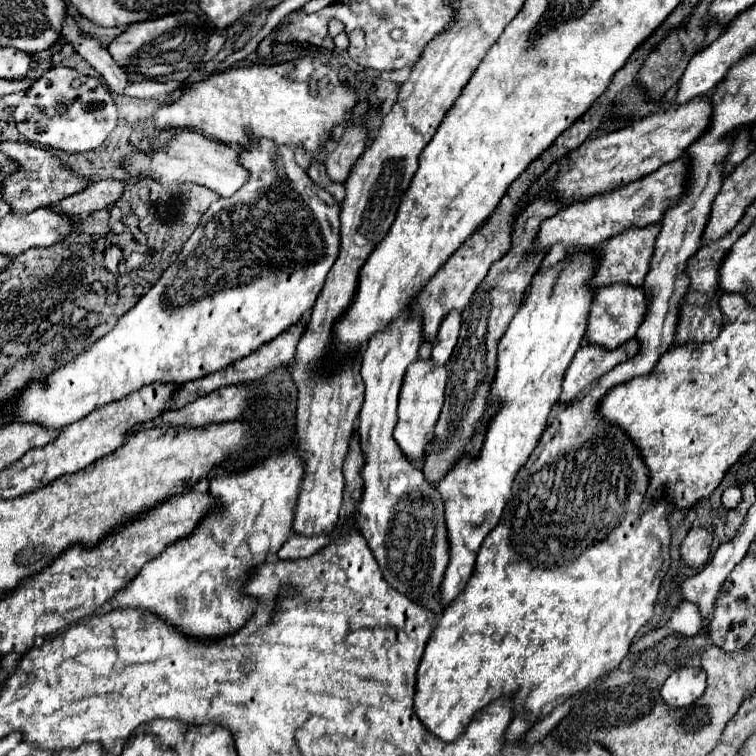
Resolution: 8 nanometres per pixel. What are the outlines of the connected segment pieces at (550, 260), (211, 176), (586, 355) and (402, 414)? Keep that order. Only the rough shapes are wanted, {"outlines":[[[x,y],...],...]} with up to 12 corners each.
{"outlines":[[[561,244],[549,249],[539,270],[555,265],[566,257]],[[183,131],[125,167],[231,197],[249,179],[231,145]],[[637,339],[611,351],[581,345],[565,373],[559,401],[639,351]],[[417,359],[399,393],[395,441],[419,463],[439,419],[447,371]]]}

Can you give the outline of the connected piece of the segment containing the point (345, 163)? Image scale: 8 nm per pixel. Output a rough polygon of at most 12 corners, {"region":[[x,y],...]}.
{"region":[[349,127],[327,157],[327,175],[345,183],[367,147],[367,133]]}

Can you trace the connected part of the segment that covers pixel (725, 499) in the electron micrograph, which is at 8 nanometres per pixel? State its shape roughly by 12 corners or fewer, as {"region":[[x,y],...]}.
{"region":[[739,487],[725,489],[723,509],[735,509],[741,503]]}

